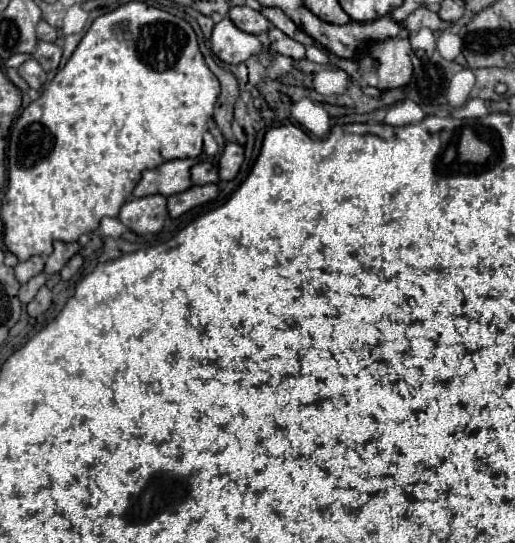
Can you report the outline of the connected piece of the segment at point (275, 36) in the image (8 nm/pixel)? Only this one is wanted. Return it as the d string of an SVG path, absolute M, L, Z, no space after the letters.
M275 26L269 28L267 36L269 36L271 52L289 56L289 58L293 58L293 60L301 60L301 58L305 58L305 46L299 44L297 40L293 40L293 38L289 38L287 34L283 34L279 28L275 28Z

